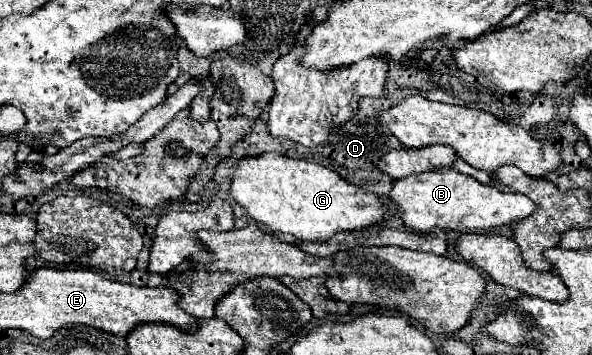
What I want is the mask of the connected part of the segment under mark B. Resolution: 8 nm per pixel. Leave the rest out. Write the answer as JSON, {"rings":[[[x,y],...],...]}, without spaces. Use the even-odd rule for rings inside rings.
{"rings":[[[434,170],[422,174],[410,174],[394,182],[390,198],[400,206],[400,218],[414,232],[430,232],[432,228],[478,232],[486,234],[500,226],[512,226],[518,220],[528,218],[534,212],[534,202],[524,194],[506,194],[496,188],[484,186],[472,176],[458,170]]]}

